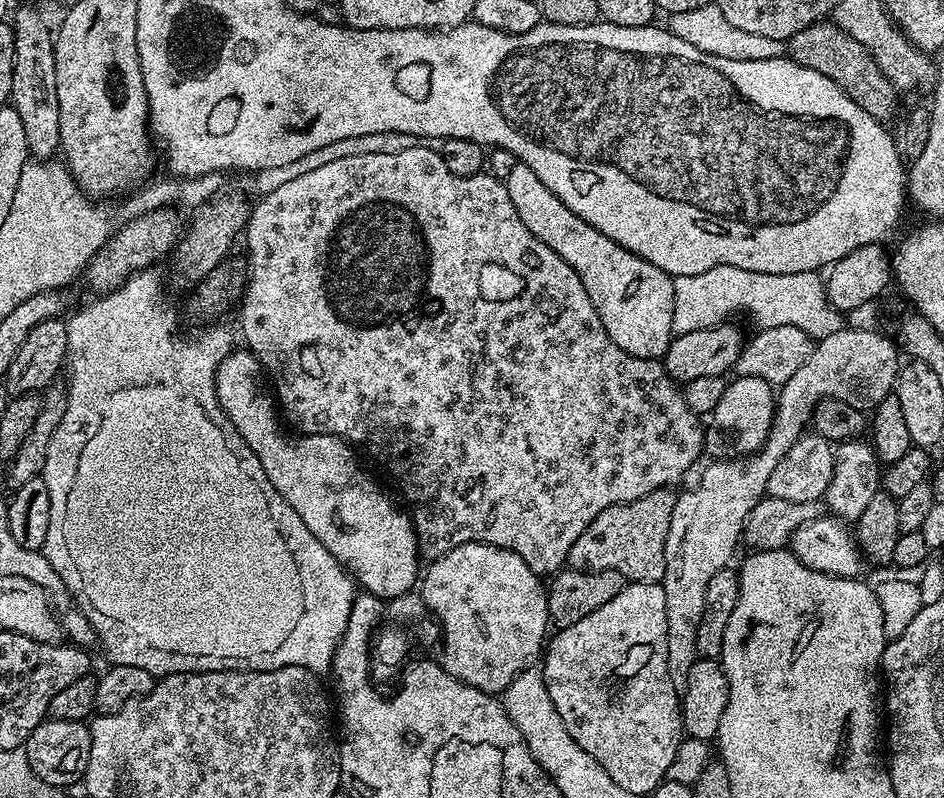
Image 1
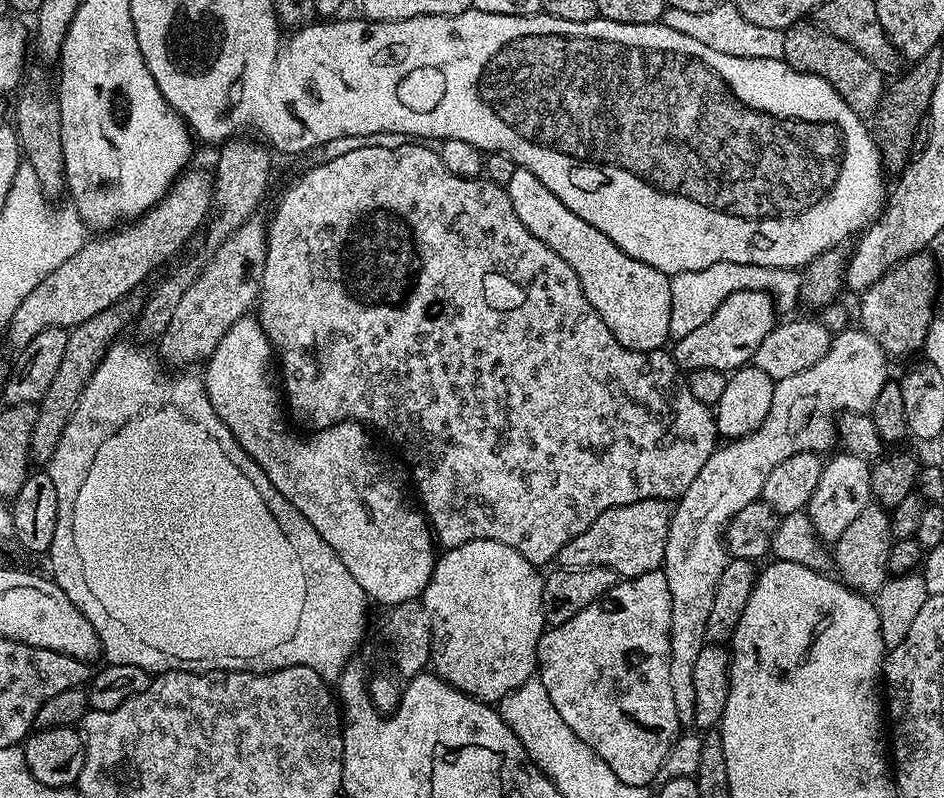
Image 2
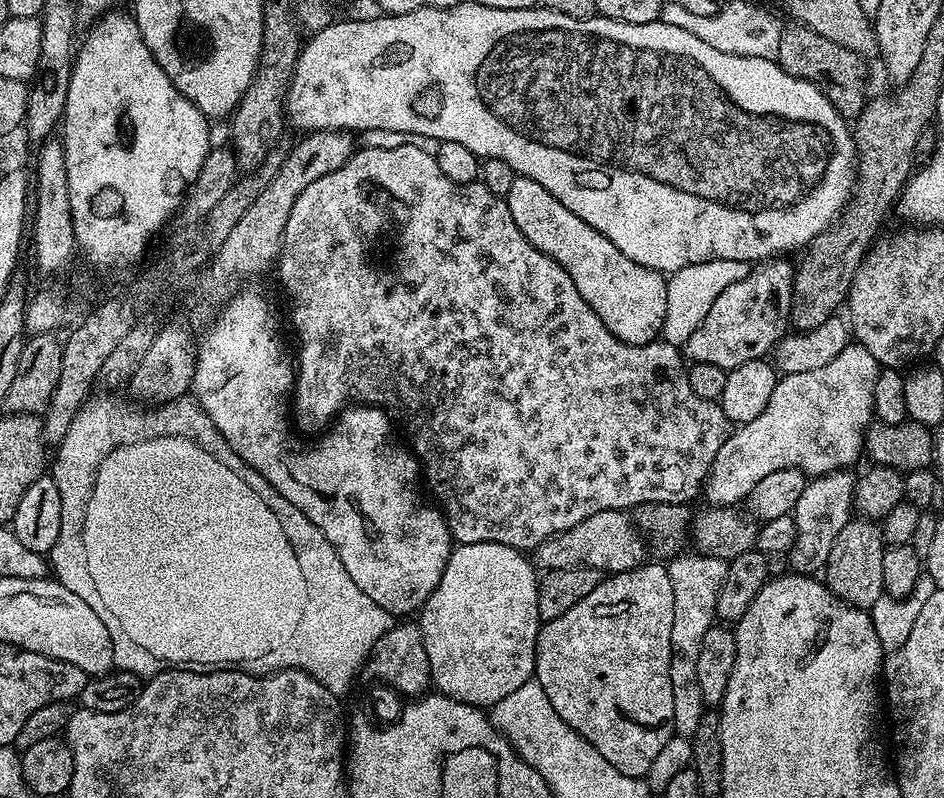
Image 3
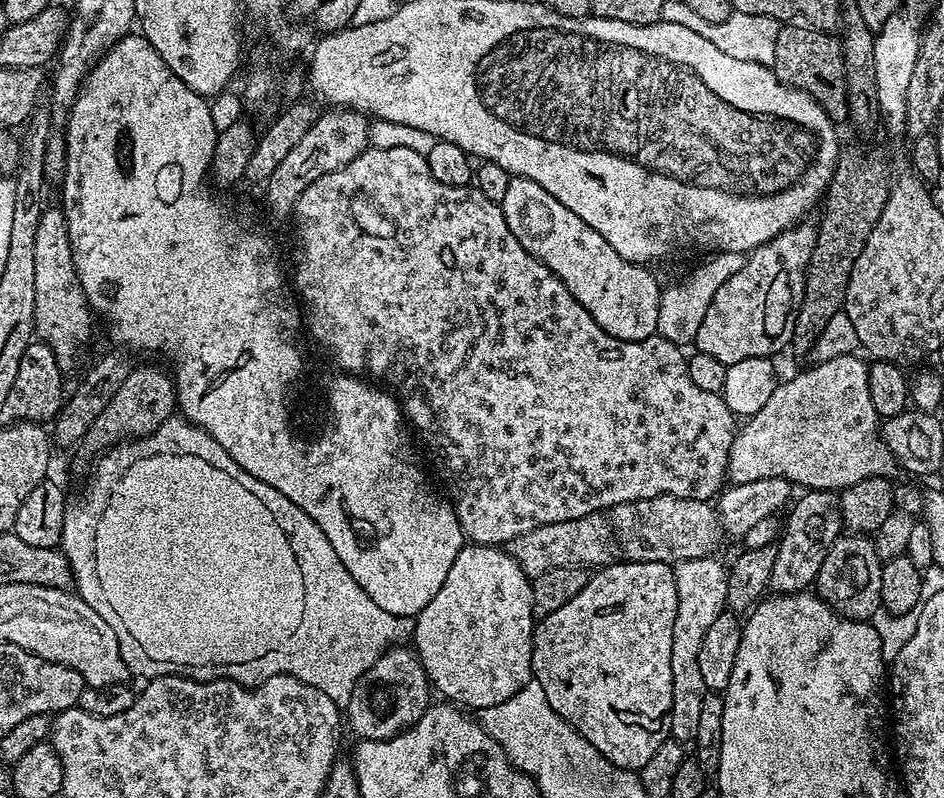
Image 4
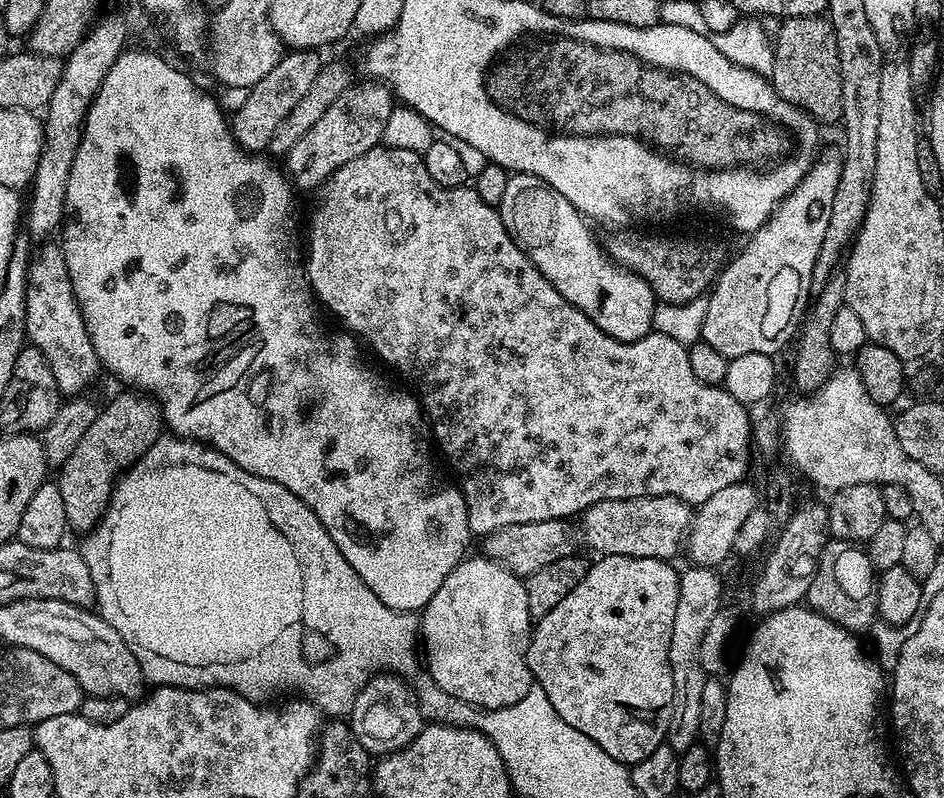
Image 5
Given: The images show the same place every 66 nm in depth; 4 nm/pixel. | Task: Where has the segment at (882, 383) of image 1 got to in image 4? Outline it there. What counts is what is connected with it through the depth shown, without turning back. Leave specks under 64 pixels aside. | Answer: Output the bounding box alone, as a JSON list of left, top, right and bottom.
[668,354,898,742]

